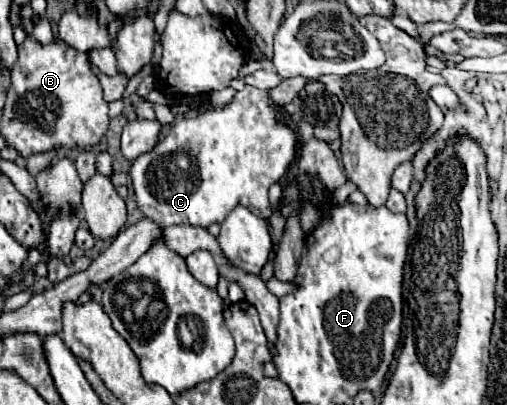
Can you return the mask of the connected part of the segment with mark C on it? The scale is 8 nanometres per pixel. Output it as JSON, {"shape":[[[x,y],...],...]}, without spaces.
{"shape":[[[245,85],[245,89],[237,91],[235,99],[223,109],[205,111],[203,115],[177,121],[153,151],[131,161],[129,175],[133,179],[137,205],[145,217],[165,227],[181,223],[209,227],[211,223],[221,223],[237,205],[243,205],[255,215],[269,219],[271,213],[267,191],[271,183],[279,181],[285,175],[287,167],[295,159],[295,145],[295,131],[275,119],[275,113],[269,107],[269,95],[261,89]]]}

